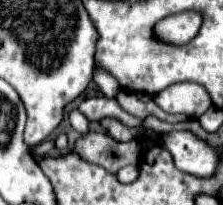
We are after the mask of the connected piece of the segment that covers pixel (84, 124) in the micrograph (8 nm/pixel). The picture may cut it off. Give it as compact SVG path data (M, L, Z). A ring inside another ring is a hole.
M74 108L74 110L70 112L70 124L72 124L72 128L78 130L80 134L86 134L86 132L88 132L88 118L86 118L84 114L80 114L78 108Z

